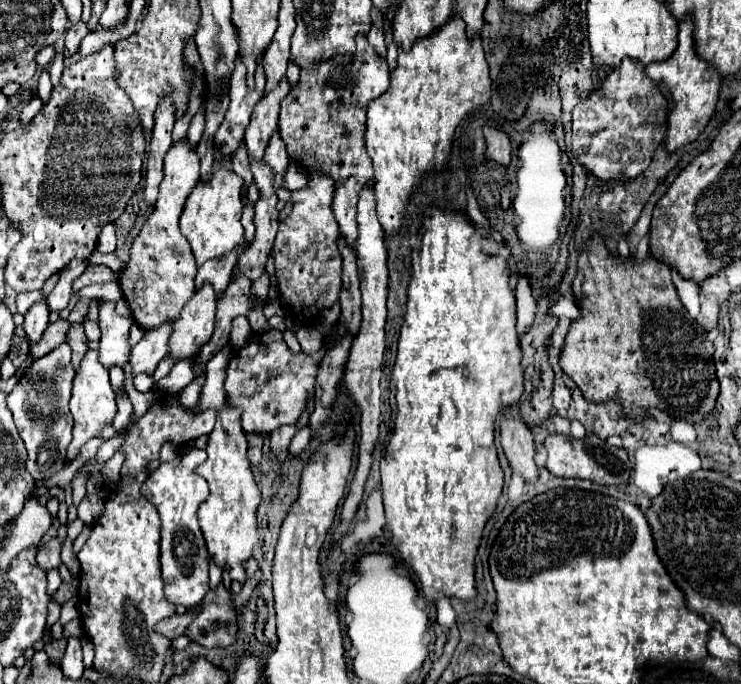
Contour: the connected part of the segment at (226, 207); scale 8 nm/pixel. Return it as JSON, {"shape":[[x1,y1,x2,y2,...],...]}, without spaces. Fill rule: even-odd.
{"shape":[[218,169,210,183,198,183,190,197,186,199,184,213,180,217,180,231,192,245,192,253,196,257,196,267,206,263,208,259,220,259,230,251,244,249,246,237,244,227,240,223,242,215,242,201,240,201,240,189,244,181,228,169]]}

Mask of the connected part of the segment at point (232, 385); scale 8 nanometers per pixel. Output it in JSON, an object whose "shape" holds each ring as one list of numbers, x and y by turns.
{"shape":[[274,329,268,333,254,333,246,347,234,351,224,387,228,393,228,403,242,409,242,429,248,433,266,433,266,429,278,429,282,425,296,423,304,413,310,397,314,397,316,375,326,351,328,347,322,347,314,355,306,355,304,351,292,353,280,331]]}

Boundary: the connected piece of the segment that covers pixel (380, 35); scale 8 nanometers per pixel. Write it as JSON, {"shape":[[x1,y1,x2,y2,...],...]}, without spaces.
{"shape":[[372,11,372,29,366,35,368,43,376,49,376,53,380,55,380,59,386,59,386,45,384,45,384,31,380,31,380,15,374,15,376,11]]}

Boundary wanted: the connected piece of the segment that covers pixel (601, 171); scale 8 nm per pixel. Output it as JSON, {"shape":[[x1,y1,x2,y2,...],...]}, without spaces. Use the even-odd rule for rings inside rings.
{"shape":[[624,59,620,71,612,71,600,91,574,107,572,157,600,181,636,179,666,135,666,113,666,99,644,75,644,67]]}

